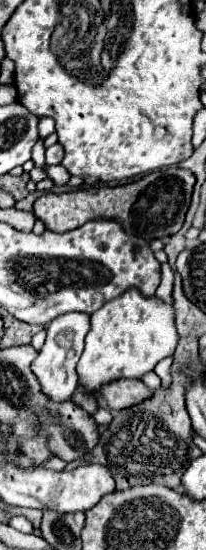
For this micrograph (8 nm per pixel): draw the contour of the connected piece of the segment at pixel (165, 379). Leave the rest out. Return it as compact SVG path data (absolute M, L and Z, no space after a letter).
M174 355L171 357L167 357L161 360L155 367L154 371L161 377L161 385L165 385L165 387L169 387L169 383L171 383L171 366L174 361Z

